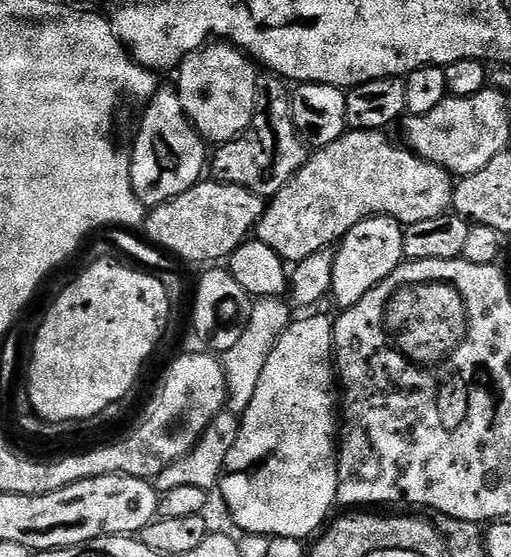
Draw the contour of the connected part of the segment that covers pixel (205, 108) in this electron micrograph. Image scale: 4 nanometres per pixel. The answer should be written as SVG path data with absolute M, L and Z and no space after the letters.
M207 42L177 61L178 77L175 78L174 84L172 83L172 91L178 96L182 113L190 121L191 127L211 145L229 144L230 141L239 139L251 127L256 105L253 67L255 68L255 65L246 53L228 42Z

